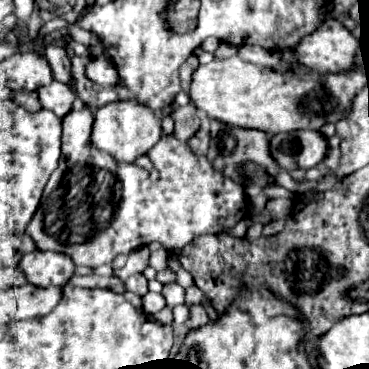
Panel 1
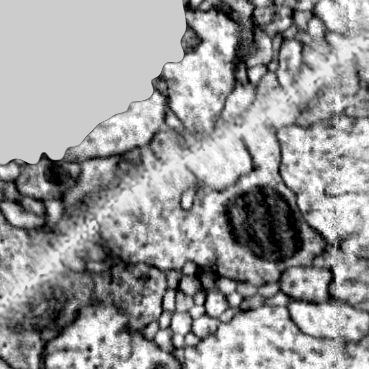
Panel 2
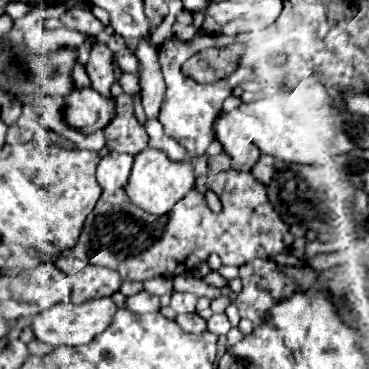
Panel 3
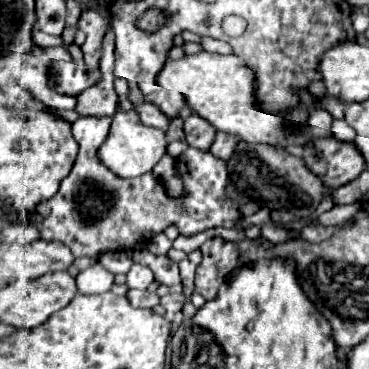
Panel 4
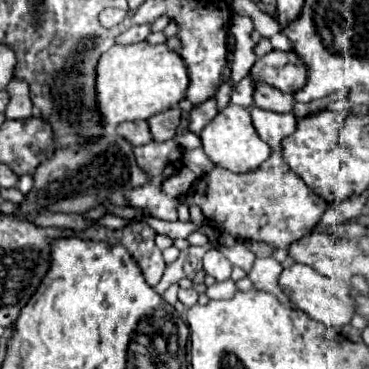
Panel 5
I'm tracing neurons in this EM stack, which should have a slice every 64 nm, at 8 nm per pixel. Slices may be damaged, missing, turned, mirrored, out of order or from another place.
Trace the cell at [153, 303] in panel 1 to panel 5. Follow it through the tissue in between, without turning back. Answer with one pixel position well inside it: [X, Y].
[224, 290]

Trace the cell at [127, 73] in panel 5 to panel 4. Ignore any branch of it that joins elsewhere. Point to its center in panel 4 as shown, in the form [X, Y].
[219, 92]

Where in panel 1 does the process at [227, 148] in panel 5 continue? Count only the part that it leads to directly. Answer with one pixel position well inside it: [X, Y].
[126, 130]

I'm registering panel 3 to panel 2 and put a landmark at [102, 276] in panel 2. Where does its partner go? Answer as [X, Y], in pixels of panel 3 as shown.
[300, 276]

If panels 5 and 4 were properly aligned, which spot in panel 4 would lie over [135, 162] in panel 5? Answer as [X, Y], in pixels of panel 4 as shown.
[225, 173]

